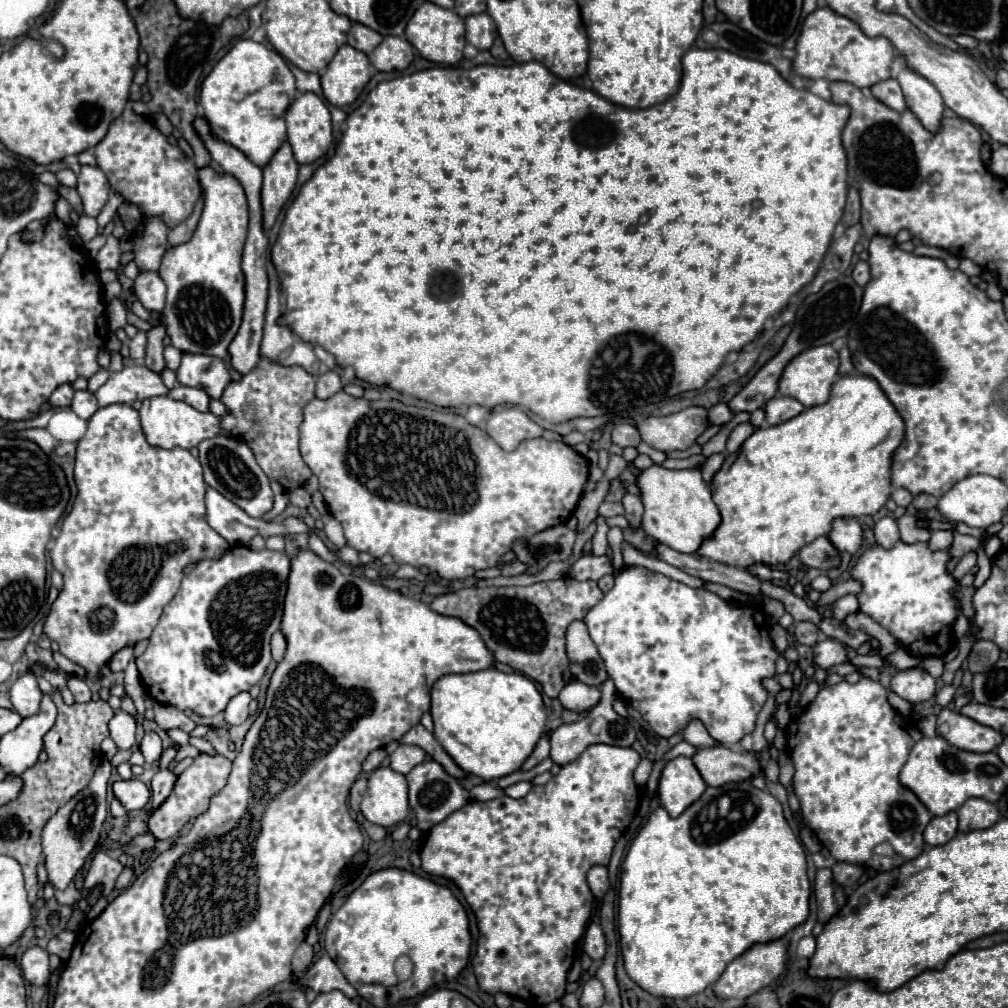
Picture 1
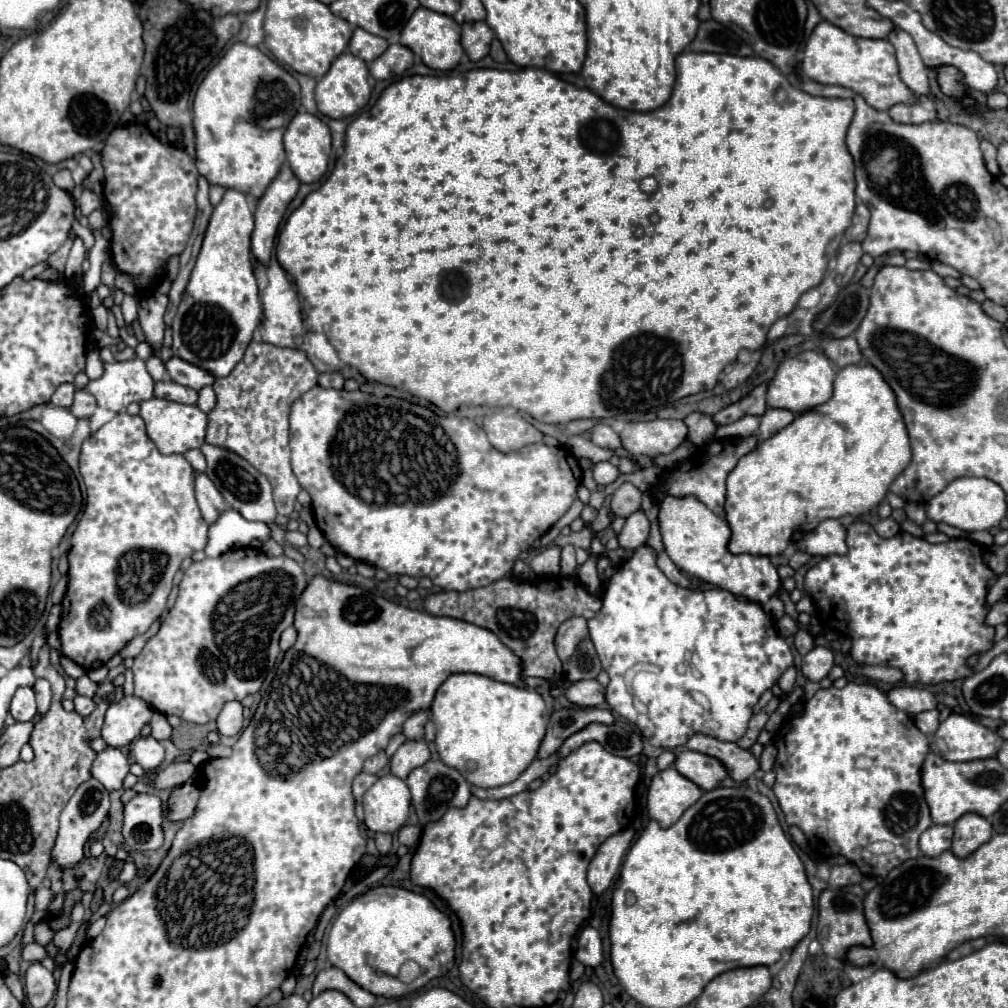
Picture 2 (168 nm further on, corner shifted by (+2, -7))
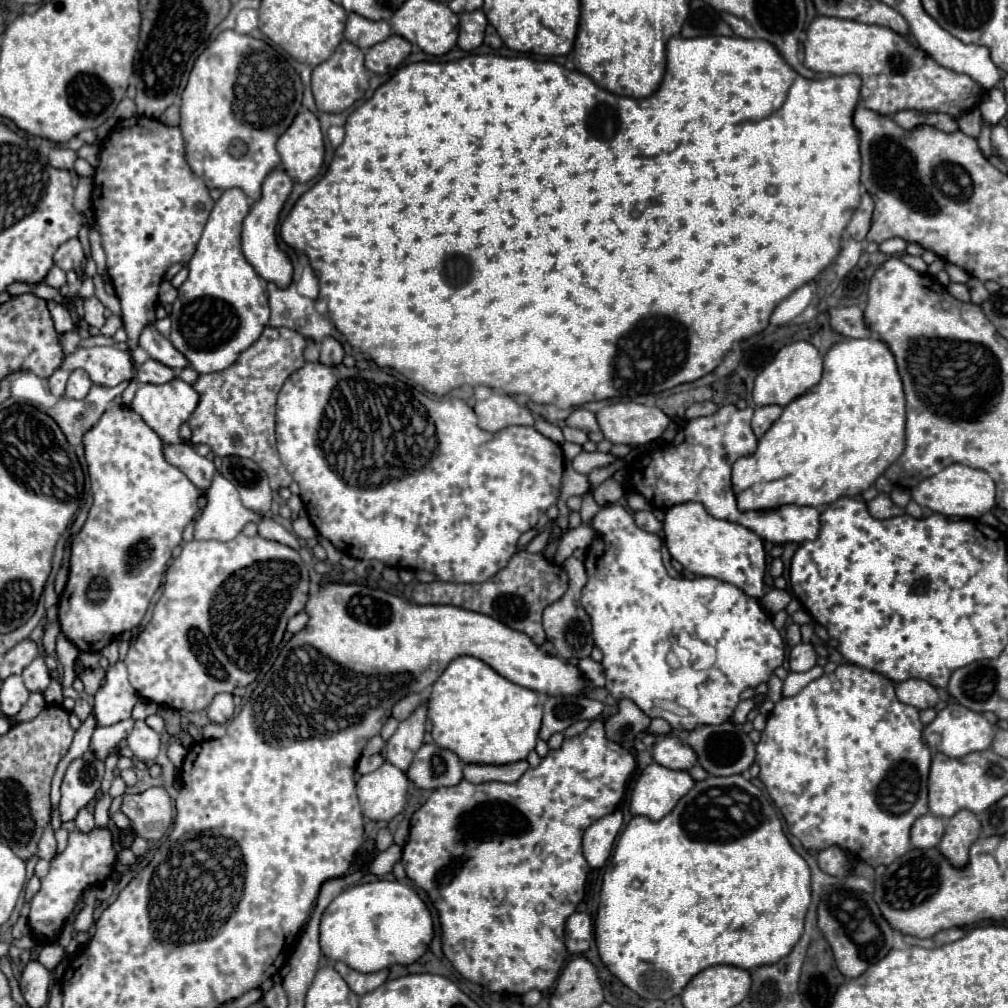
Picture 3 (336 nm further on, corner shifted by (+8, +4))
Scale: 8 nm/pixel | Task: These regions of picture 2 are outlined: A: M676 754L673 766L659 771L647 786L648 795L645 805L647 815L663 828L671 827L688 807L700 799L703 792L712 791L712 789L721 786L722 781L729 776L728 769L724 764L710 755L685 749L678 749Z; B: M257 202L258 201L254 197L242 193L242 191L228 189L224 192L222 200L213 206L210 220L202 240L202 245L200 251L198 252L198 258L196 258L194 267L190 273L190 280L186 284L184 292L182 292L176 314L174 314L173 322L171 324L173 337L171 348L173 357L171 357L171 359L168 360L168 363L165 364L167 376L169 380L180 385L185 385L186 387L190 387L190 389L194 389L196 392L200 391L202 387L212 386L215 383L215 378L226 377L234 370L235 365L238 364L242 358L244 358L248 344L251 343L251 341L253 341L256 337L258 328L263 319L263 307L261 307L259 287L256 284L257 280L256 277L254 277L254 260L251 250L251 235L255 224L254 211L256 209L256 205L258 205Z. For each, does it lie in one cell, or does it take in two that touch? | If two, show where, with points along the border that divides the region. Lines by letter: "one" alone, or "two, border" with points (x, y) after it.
A: two, border (672, 766), (689, 778), (702, 792)
B: two, border (173, 356), (179, 356), (197, 366), (201, 366), (214, 378)

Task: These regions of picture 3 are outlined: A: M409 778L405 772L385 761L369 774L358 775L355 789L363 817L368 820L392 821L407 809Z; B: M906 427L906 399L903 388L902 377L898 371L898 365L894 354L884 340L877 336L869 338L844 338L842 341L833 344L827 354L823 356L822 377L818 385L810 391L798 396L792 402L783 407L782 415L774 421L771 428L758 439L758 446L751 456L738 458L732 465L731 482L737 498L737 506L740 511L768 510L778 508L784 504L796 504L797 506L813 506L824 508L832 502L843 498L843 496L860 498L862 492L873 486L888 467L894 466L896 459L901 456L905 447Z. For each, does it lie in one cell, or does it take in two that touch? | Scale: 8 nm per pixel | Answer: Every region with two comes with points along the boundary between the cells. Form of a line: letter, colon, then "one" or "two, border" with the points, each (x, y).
A: one
B: one

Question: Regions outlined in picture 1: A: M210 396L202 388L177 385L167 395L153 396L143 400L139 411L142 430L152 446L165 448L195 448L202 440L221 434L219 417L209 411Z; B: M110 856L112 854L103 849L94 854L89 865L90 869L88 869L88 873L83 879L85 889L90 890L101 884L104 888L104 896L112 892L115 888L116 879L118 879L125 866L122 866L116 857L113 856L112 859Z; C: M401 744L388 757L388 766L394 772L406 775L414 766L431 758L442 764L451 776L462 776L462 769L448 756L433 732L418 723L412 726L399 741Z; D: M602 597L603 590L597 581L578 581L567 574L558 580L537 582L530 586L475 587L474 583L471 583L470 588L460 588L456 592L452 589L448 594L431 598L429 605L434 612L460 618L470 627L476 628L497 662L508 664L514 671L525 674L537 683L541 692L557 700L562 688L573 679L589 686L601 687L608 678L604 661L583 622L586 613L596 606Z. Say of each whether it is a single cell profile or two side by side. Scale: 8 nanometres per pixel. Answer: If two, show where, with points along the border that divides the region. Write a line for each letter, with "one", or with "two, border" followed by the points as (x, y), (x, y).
A: two, border (167, 395), (175, 399), (182, 399), (199, 411), (208, 411)
B: one
C: two, border (401, 744), (419, 745), (428, 757)
D: two, border (582, 620), (575, 619), (565, 630), (565, 652), (569, 671), (573, 678)

